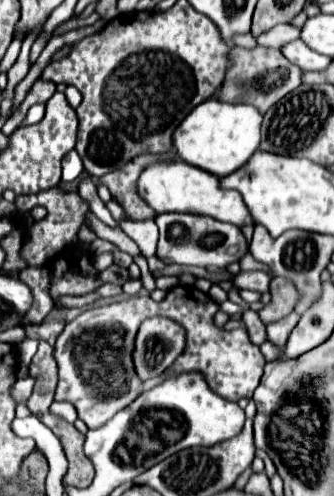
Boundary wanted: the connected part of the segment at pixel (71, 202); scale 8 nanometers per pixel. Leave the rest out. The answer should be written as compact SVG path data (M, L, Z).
M52 187L34 195L16 197L18 209L32 209L36 205L44 205L48 209L48 215L30 229L20 255L30 267L44 267L44 265L50 265L56 255L60 255L62 251L78 243L78 231L80 231L80 225L84 223L84 215L90 211L90 205L86 199L80 197L78 191L64 191L60 187Z

